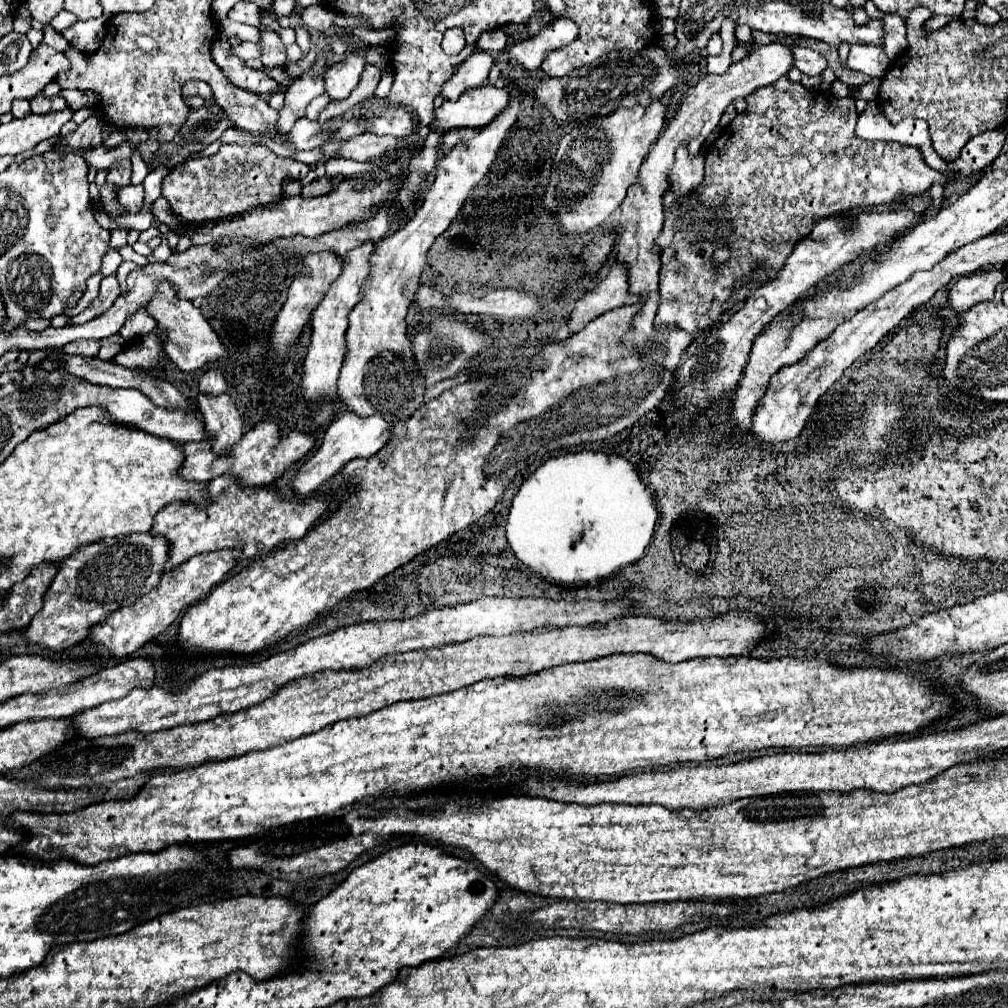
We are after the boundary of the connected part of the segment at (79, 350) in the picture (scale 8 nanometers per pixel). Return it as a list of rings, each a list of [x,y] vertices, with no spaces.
[[[73,341],[73,343],[67,343],[63,347],[63,353],[69,353],[69,355],[81,355],[81,357],[95,357],[97,351],[99,351],[99,341]]]

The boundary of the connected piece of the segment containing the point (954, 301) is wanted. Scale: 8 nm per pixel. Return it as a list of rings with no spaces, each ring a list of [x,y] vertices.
[[[997,269],[963,275],[951,287],[947,301],[953,307],[953,311],[957,311],[957,313],[967,311],[981,301],[989,301],[995,293],[997,283],[1001,283],[1001,281],[1005,281],[1005,273],[997,271]]]

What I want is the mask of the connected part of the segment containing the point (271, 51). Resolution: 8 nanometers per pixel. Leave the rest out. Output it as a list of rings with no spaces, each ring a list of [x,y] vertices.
[[[261,31],[261,47],[263,47],[263,55],[261,61],[265,67],[273,69],[273,67],[283,67],[287,69],[287,53],[285,53],[285,45],[279,39],[279,35],[275,31]]]

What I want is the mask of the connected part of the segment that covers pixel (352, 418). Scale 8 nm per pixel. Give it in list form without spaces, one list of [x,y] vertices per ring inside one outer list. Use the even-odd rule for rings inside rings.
[[[349,411],[343,413],[339,419],[335,419],[327,427],[319,449],[313,455],[309,455],[303,461],[303,465],[297,469],[297,475],[291,479],[293,493],[299,497],[305,497],[305,495],[313,493],[319,485],[323,485],[327,479],[331,479],[347,461],[357,459],[357,457],[375,455],[381,449],[381,445],[387,441],[387,429],[389,429],[389,423],[379,415],[357,417],[355,413],[349,413]]]

